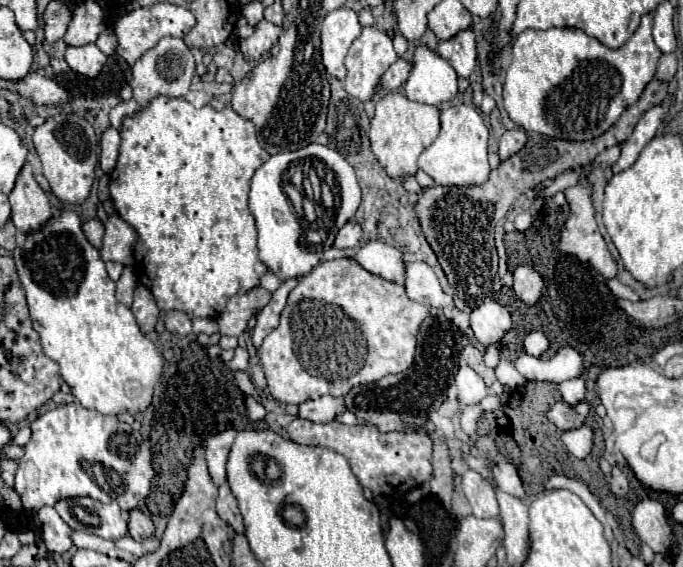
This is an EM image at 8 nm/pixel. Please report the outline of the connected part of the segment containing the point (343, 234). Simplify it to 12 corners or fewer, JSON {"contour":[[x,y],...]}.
{"contour":[[350,219],[336,235],[336,247],[358,247],[362,227]]}

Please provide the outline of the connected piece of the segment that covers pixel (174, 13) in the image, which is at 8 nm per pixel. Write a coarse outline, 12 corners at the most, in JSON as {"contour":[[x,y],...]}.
{"contour":[[172,3],[118,17],[116,53],[134,63],[166,35],[184,37],[196,19]]}

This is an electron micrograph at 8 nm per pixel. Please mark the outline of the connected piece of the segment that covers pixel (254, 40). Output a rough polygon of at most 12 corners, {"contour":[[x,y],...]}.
{"contour":[[262,19],[248,39],[238,41],[246,59],[268,55],[280,27]]}

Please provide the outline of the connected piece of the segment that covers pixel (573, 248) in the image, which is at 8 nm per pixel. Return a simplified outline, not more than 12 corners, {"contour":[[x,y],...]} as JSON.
{"contour":[[592,185],[564,191],[570,217],[560,249],[616,277],[616,263],[596,227]]}

